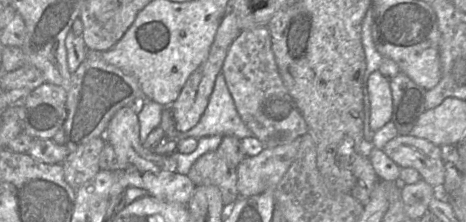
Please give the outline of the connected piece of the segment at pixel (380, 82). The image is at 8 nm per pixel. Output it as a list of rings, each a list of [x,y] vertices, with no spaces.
[[[376,70],[369,76],[367,87],[370,98],[370,128],[376,132],[392,120],[393,100],[390,81]]]

